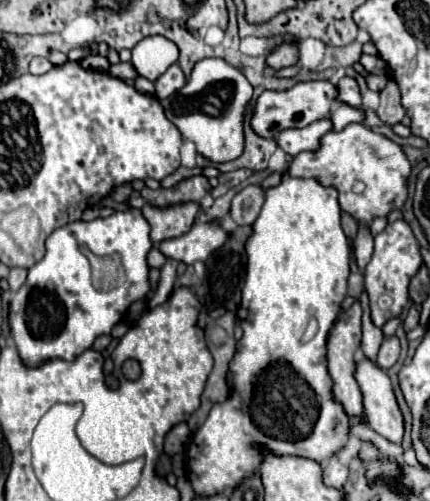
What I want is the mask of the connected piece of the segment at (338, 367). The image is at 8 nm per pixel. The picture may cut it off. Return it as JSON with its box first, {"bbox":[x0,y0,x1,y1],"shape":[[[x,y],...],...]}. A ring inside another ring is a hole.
{"bbox":[327,301,363,415],"shape":[[[355,301],[351,305],[351,309],[345,313],[343,321],[337,323],[329,335],[329,343],[327,343],[327,361],[329,361],[329,375],[333,379],[333,393],[335,399],[341,401],[343,409],[347,415],[363,415],[363,405],[361,405],[361,391],[353,379],[353,371],[355,371],[355,349],[361,343],[361,305],[359,301]]]}

